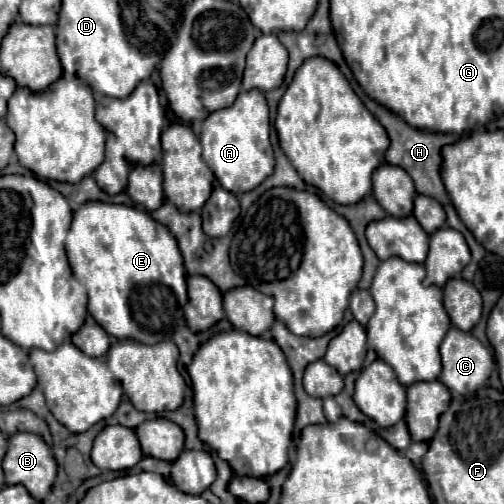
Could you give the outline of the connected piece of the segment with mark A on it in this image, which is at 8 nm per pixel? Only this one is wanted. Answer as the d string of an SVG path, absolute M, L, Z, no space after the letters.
M239 92L231 108L211 112L201 126L199 140L203 146L203 160L211 166L219 184L235 196L251 192L273 174L275 156L271 148L269 108L263 92Z

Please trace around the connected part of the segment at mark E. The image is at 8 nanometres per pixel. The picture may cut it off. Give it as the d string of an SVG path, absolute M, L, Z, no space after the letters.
M87 202L73 214L65 250L75 278L87 288L89 314L109 336L157 344L183 322L187 276L181 252L173 234L145 210Z

